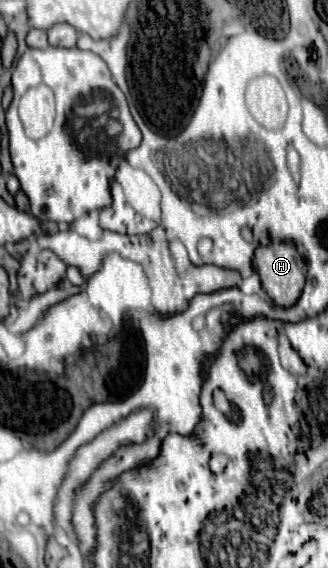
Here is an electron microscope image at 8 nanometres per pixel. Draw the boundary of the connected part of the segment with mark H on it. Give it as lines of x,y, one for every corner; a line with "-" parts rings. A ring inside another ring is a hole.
275,242
255,250
255,268
275,304
291,306
305,286
305,260
291,242

